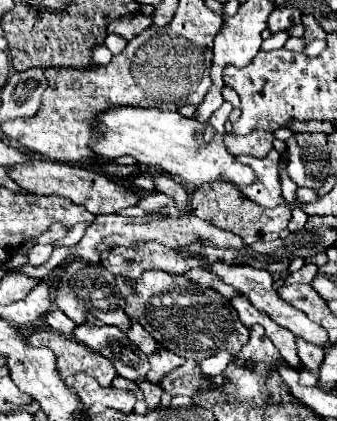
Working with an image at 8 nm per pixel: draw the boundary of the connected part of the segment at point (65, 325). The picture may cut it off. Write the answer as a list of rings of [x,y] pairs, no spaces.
[[[51,310],[49,314],[47,314],[47,324],[53,328],[53,330],[57,330],[57,332],[61,332],[61,334],[65,334],[65,336],[69,336],[73,330],[75,330],[75,322],[71,322],[67,316],[63,316],[63,312],[59,312],[59,310]]]

